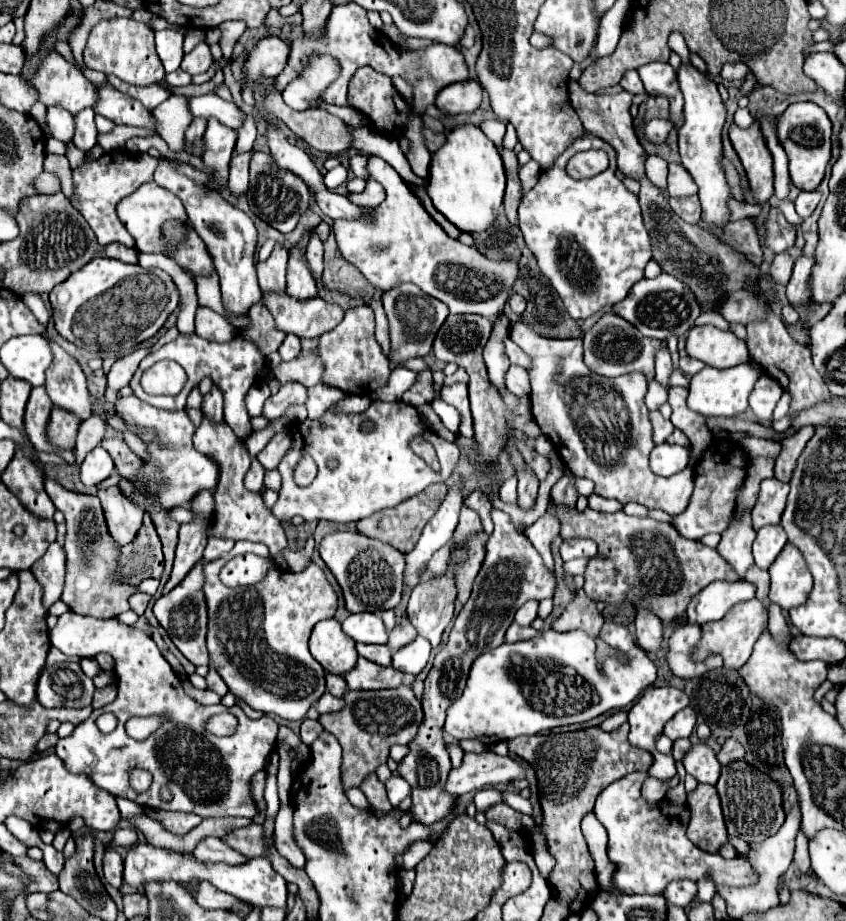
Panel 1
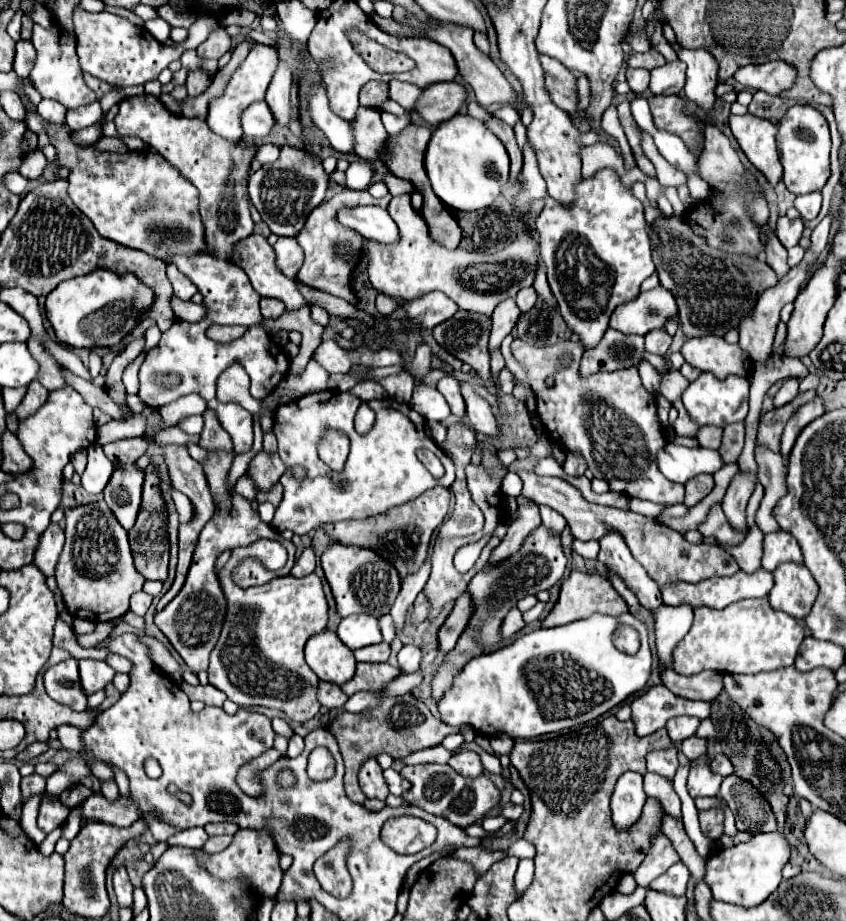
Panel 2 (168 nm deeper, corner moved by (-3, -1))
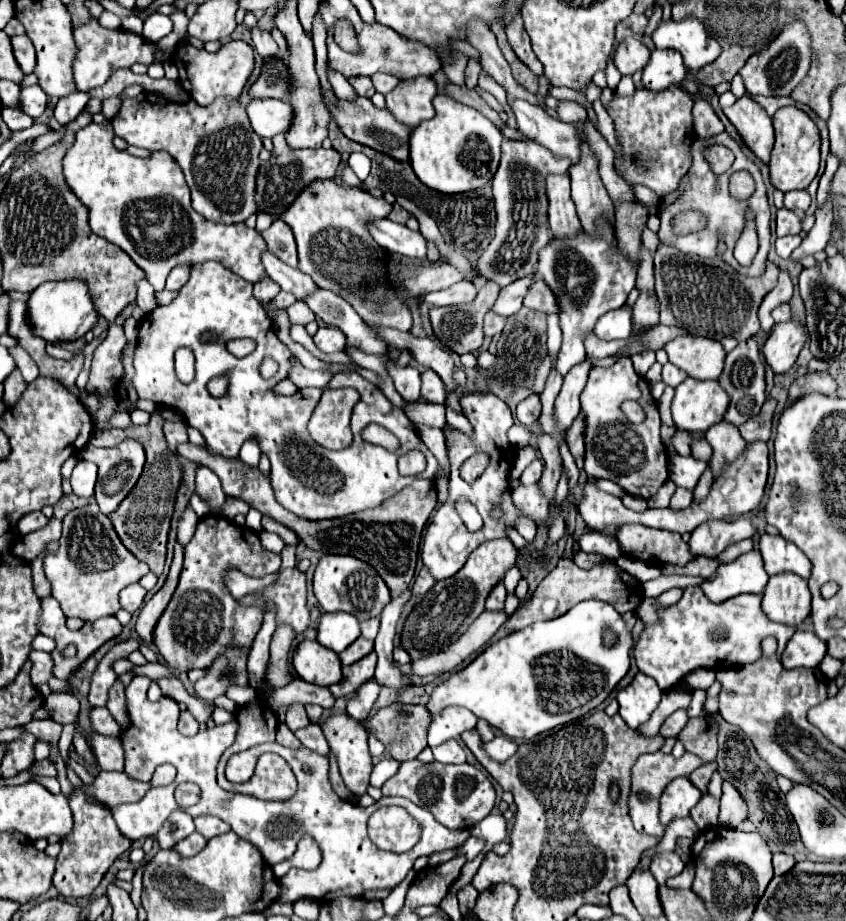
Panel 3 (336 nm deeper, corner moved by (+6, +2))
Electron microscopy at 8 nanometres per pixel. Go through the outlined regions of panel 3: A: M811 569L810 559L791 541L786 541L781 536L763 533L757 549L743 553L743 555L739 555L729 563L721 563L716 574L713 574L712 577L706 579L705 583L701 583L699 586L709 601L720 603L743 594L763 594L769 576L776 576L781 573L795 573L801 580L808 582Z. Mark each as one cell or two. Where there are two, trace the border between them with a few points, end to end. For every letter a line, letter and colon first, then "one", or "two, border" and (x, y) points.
A: two, border (758, 548), (764, 569), (769, 575)

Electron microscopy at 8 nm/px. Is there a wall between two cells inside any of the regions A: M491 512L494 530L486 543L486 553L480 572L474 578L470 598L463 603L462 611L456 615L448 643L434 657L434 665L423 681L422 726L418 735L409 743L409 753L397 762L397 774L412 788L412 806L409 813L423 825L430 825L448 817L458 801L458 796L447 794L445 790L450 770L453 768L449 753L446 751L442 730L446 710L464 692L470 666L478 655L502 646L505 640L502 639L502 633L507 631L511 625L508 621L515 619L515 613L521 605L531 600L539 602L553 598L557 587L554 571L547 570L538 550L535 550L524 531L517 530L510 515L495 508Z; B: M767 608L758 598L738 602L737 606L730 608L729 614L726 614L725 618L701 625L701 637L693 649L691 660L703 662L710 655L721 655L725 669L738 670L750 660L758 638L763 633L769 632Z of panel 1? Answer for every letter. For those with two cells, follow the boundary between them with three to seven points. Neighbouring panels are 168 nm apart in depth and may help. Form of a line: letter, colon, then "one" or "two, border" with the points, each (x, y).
A: one
B: one

